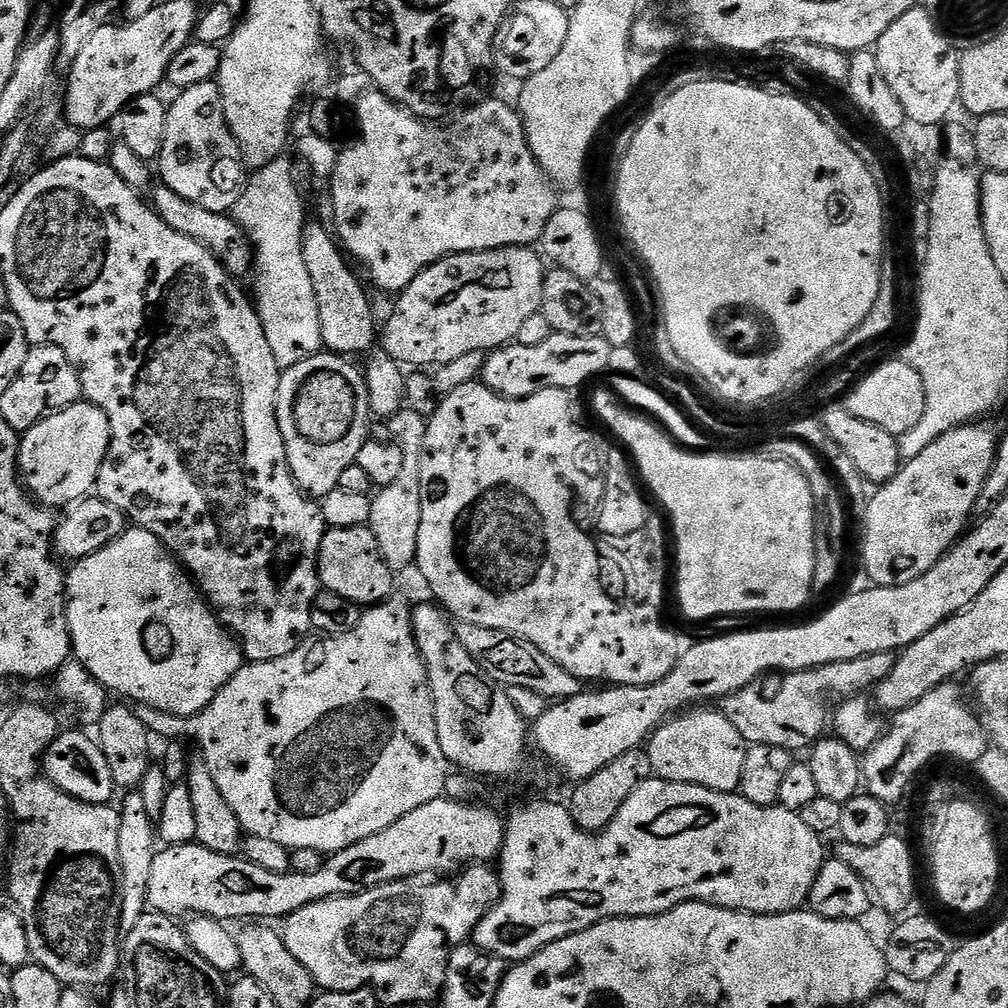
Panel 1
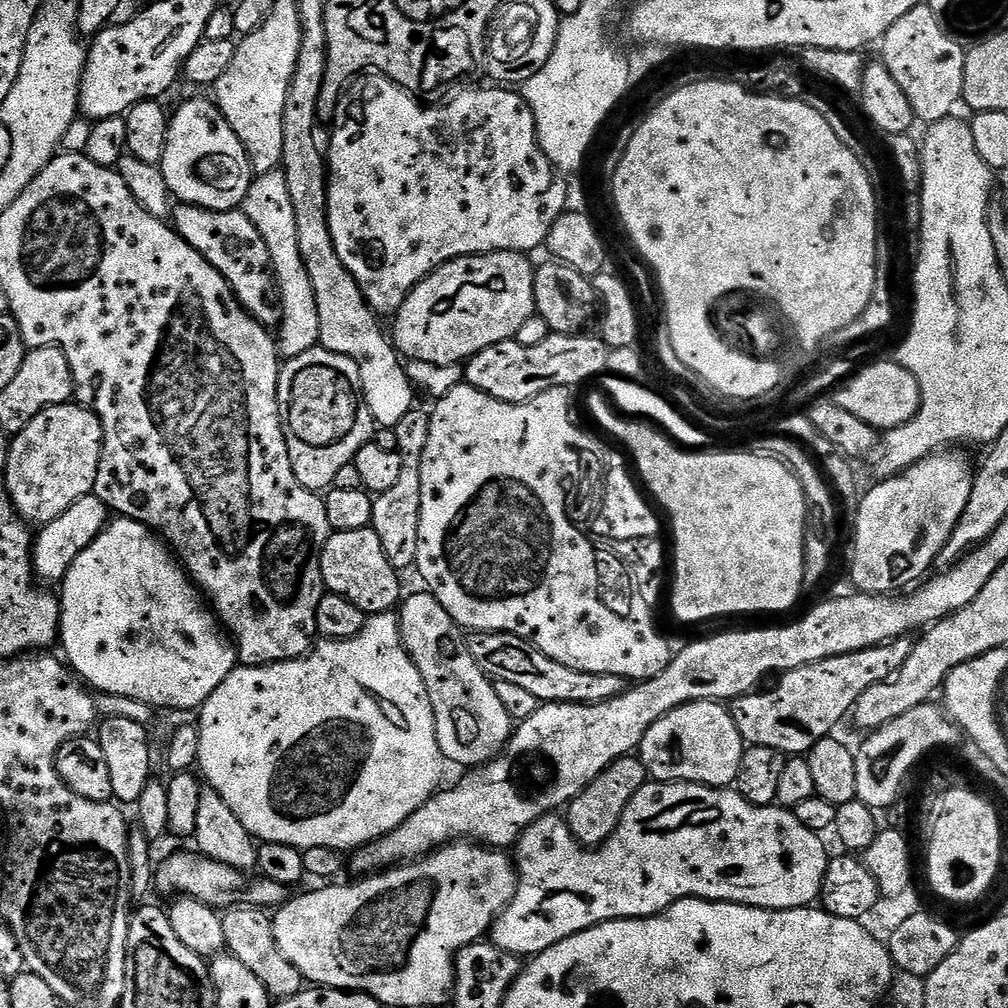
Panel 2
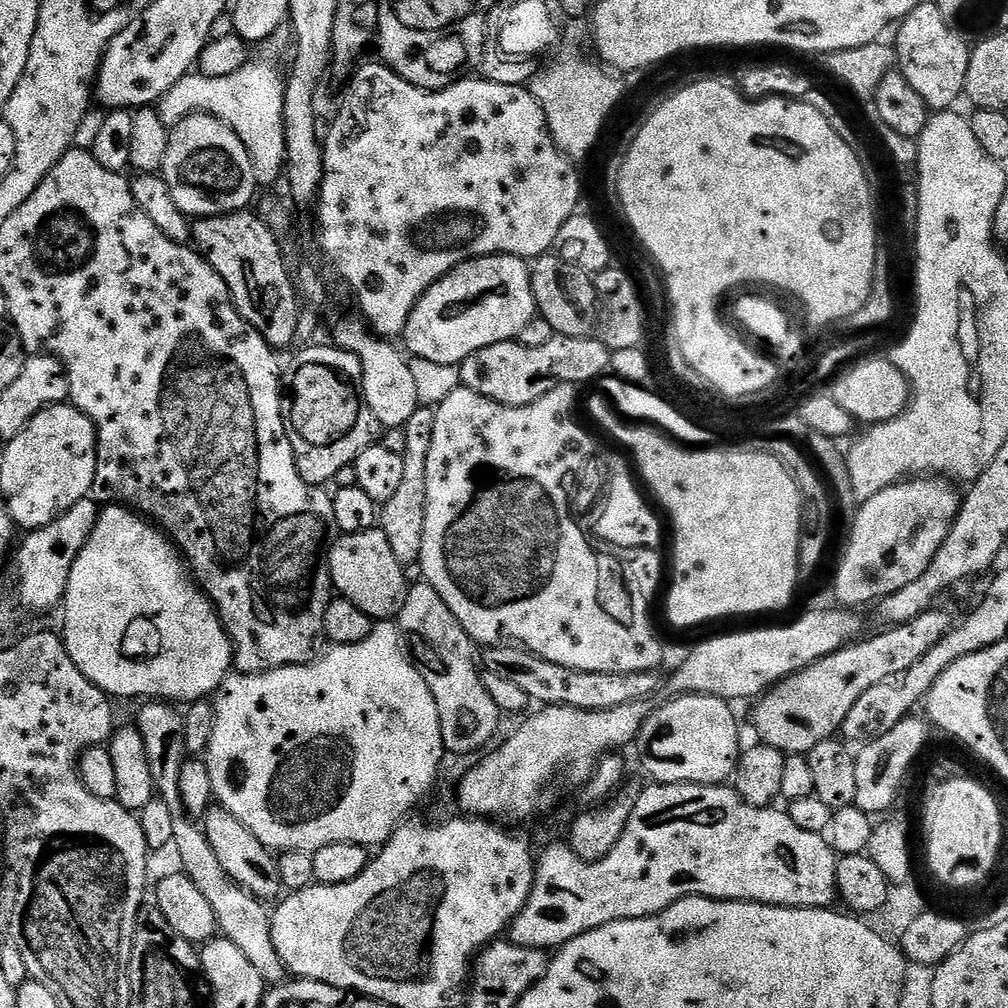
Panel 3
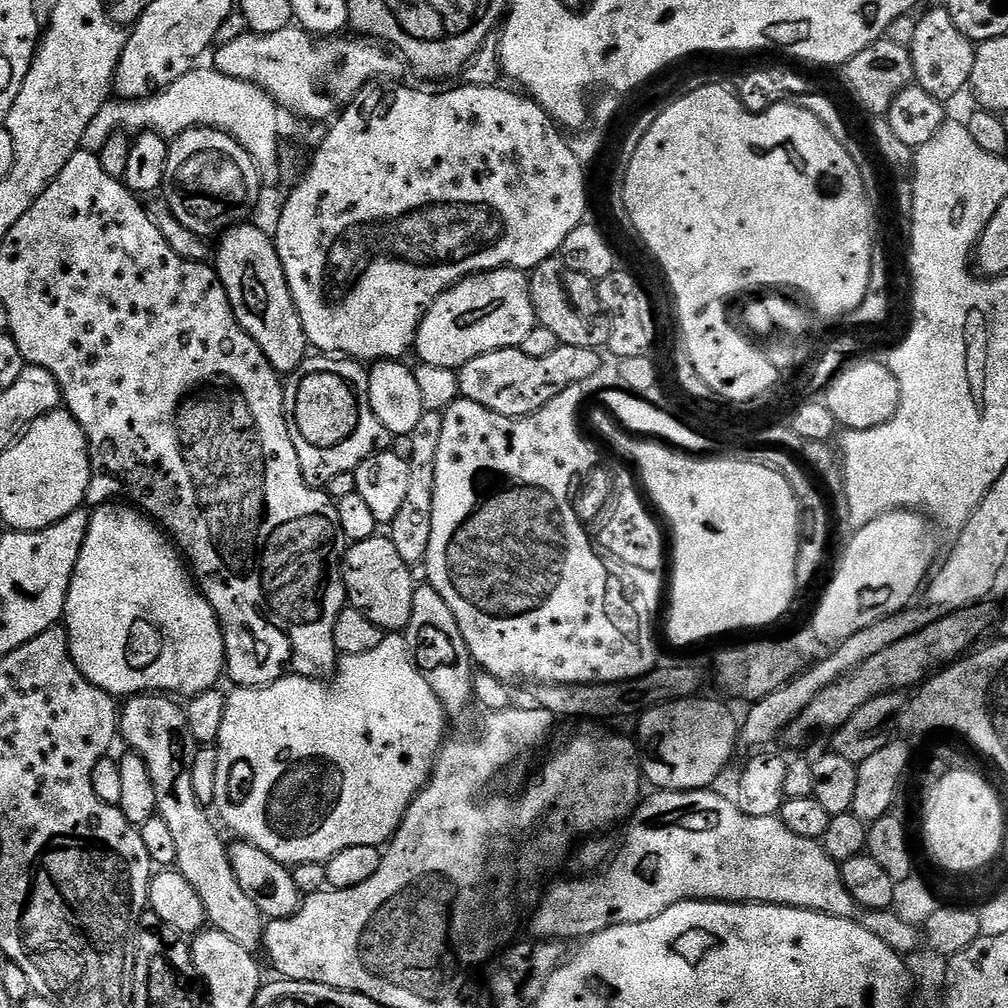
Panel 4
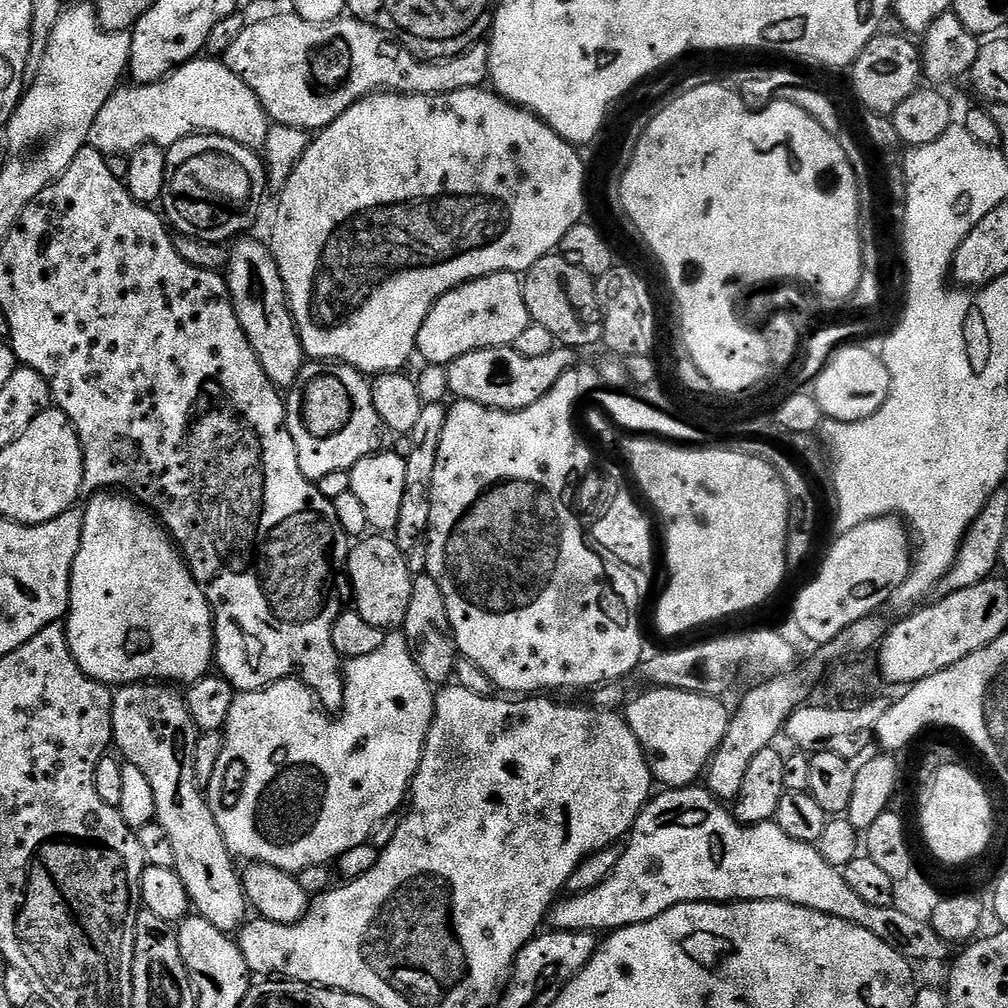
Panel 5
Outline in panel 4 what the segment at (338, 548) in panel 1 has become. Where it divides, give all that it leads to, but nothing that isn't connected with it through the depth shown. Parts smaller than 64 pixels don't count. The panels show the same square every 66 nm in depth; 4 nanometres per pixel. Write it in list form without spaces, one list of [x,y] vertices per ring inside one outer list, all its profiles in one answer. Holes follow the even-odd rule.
[[[377,534],[349,543],[347,547],[348,553],[345,556],[343,553],[342,556],[343,591],[346,593],[347,603],[366,614],[366,618],[370,618],[370,622],[374,622],[374,626],[378,626],[385,633],[399,633],[407,626],[412,609],[413,569],[406,562],[402,562],[398,550],[394,550],[394,542],[387,535]]]

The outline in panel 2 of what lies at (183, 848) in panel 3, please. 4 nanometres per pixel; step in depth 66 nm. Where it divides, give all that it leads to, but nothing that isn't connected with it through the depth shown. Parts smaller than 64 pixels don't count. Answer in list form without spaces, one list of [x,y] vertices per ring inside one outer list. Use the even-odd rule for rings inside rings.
[[[237,906],[225,911],[223,917],[227,951],[235,956],[238,962],[242,962],[242,966],[246,966],[246,970],[250,970],[250,974],[254,974],[258,982],[262,982],[269,997],[277,1001],[289,1000],[304,991],[306,981],[303,974],[293,964],[286,962],[282,950],[278,950],[278,942],[272,929],[273,917],[267,911]]]

